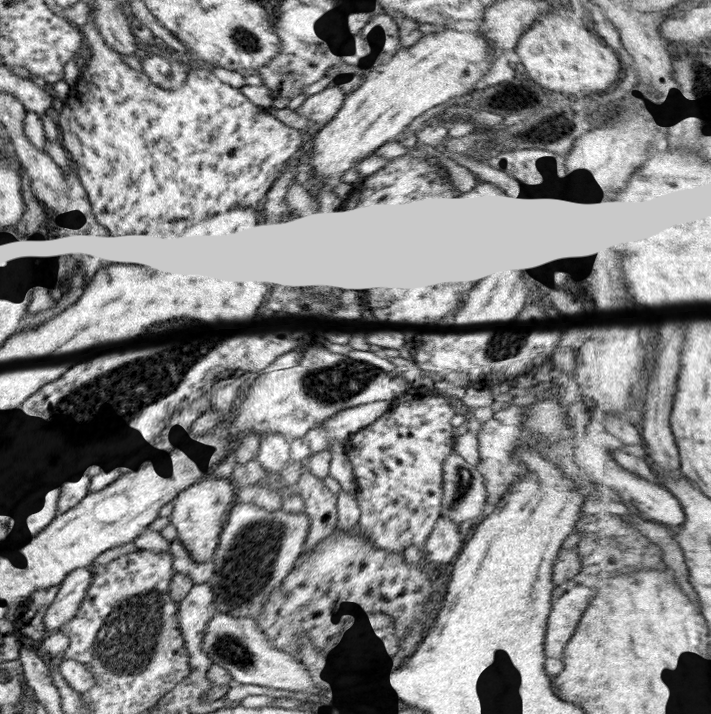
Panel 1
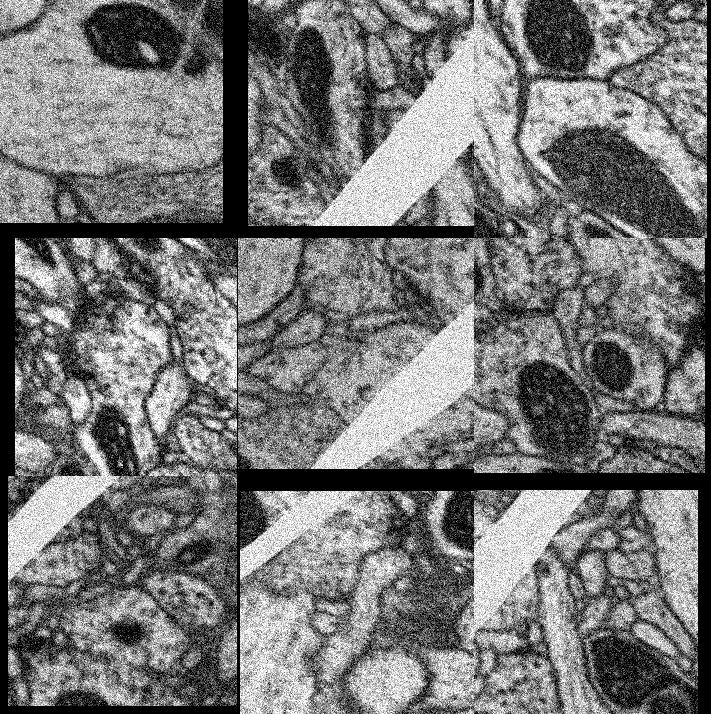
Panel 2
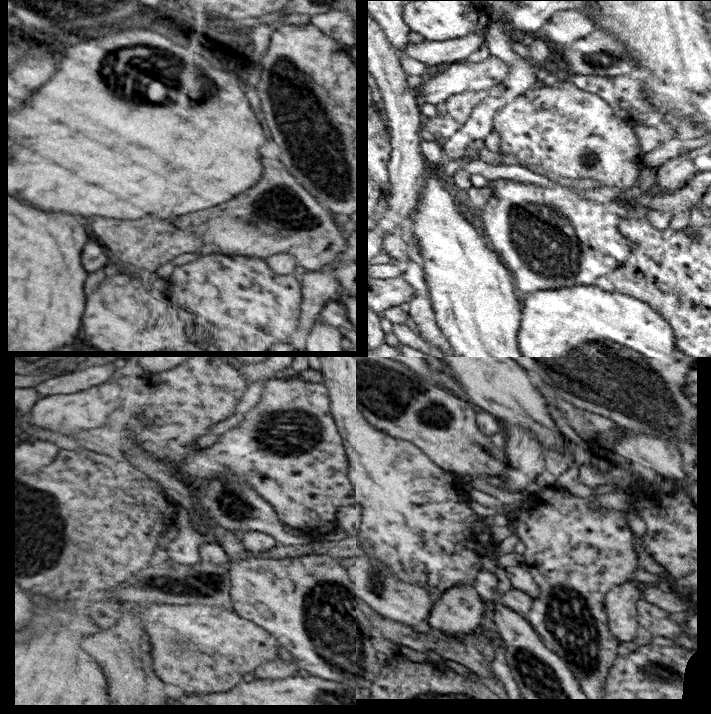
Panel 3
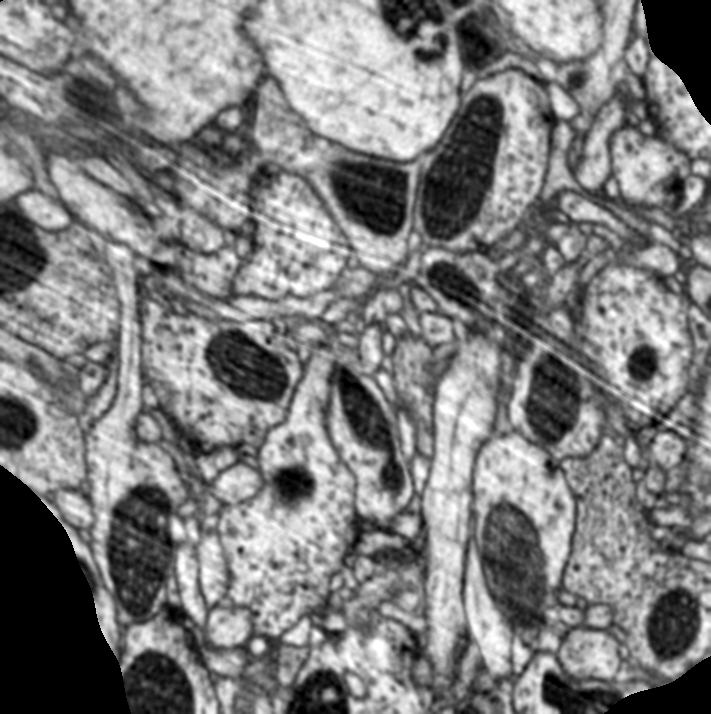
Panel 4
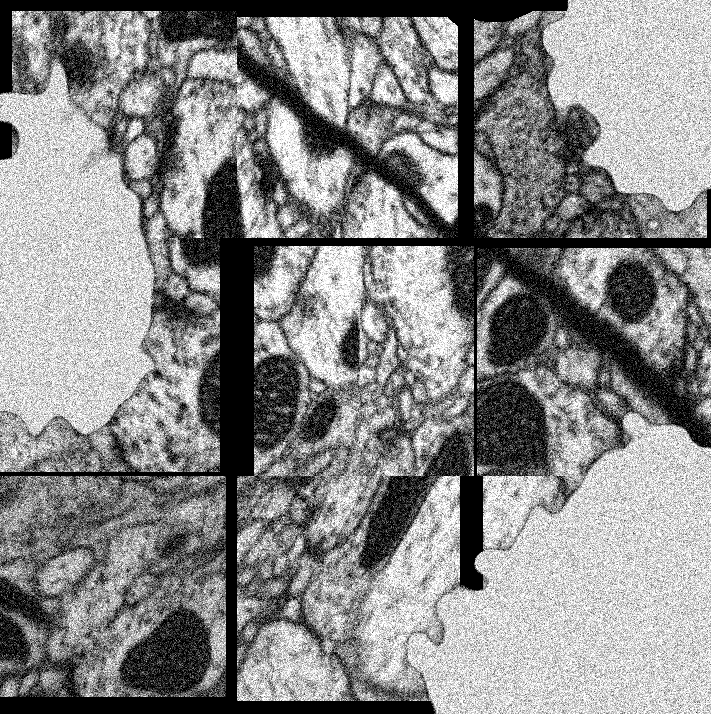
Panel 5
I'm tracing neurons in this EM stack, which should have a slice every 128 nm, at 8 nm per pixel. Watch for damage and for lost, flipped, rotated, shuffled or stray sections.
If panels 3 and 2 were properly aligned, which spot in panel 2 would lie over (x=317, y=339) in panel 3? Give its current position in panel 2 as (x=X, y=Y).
(x=551, y=610)

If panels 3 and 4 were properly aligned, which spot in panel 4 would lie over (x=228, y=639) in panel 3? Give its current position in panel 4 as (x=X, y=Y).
(x=50, y=453)

